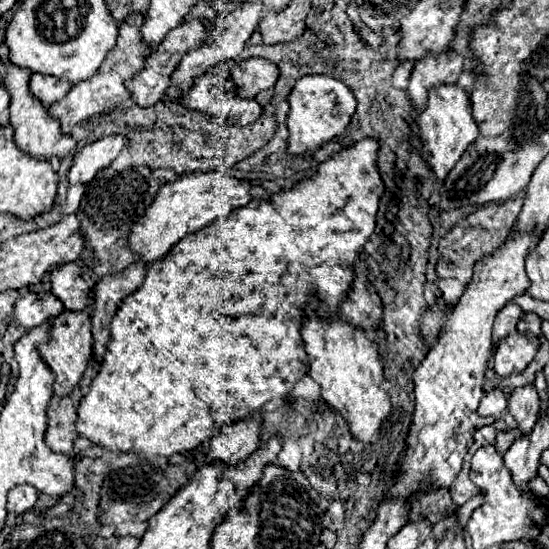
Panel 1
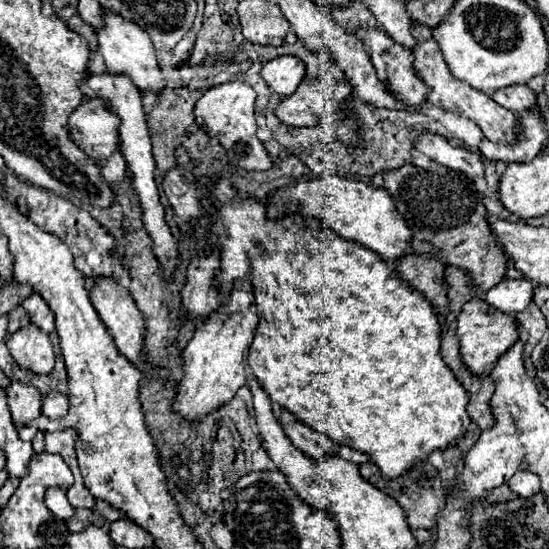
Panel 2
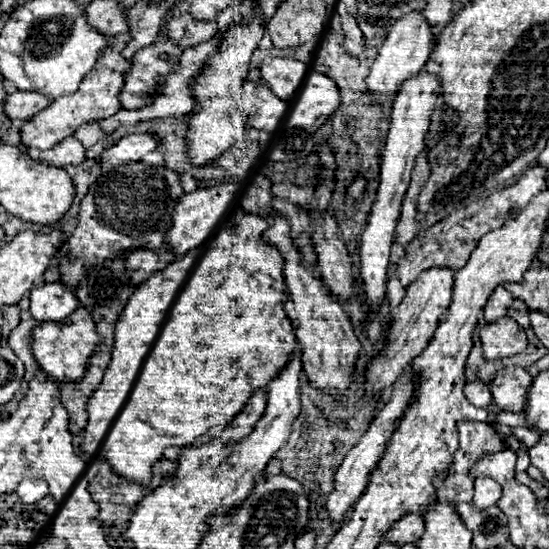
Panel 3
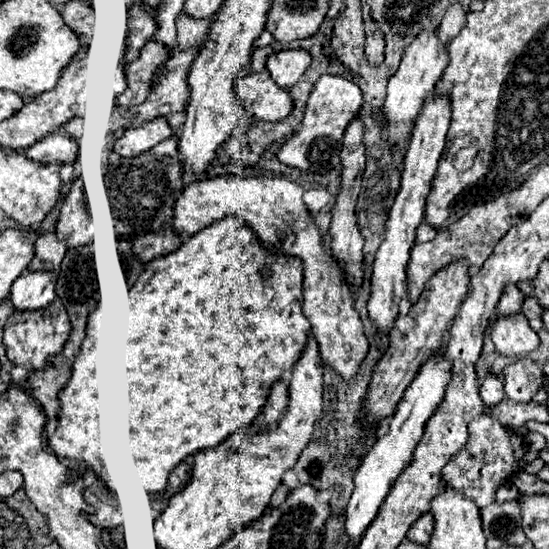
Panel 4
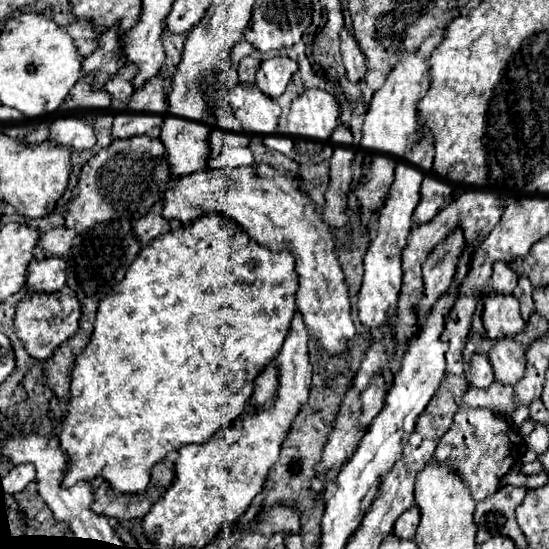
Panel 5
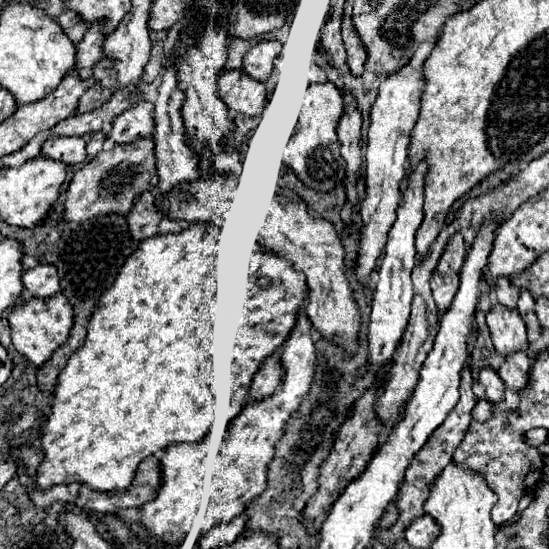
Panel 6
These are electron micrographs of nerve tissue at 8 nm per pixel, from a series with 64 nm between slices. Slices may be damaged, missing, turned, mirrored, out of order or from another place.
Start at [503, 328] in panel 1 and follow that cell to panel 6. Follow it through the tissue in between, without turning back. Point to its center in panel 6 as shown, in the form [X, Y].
[507, 294]

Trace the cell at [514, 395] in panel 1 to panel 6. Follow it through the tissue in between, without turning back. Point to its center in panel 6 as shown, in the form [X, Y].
[514, 374]

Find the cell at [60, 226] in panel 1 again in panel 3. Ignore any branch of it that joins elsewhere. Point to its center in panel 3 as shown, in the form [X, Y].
[16, 269]

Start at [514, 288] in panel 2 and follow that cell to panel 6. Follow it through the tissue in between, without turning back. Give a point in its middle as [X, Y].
[45, 282]

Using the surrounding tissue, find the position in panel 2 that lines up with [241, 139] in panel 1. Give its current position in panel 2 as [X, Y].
[304, 142]

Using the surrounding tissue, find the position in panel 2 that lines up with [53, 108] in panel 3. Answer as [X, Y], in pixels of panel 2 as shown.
[499, 104]

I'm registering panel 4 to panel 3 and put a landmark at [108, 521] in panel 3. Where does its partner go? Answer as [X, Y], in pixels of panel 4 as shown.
[105, 527]

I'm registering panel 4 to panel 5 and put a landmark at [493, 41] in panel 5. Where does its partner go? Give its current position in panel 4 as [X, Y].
[504, 35]

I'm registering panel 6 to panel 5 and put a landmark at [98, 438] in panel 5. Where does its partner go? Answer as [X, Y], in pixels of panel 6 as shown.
[86, 440]

